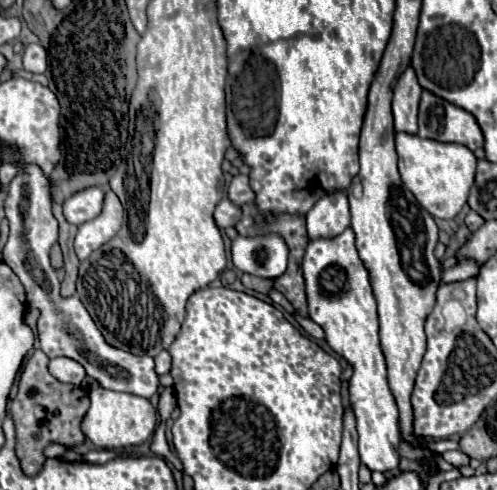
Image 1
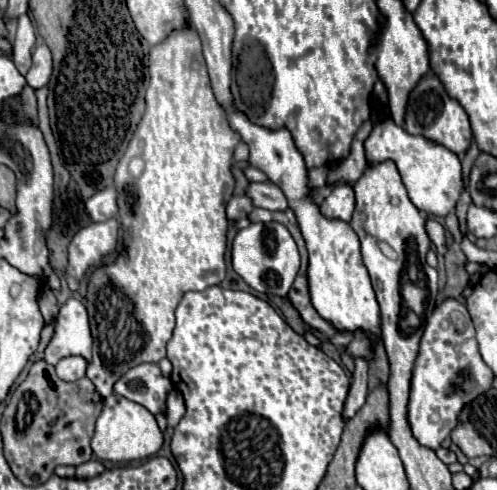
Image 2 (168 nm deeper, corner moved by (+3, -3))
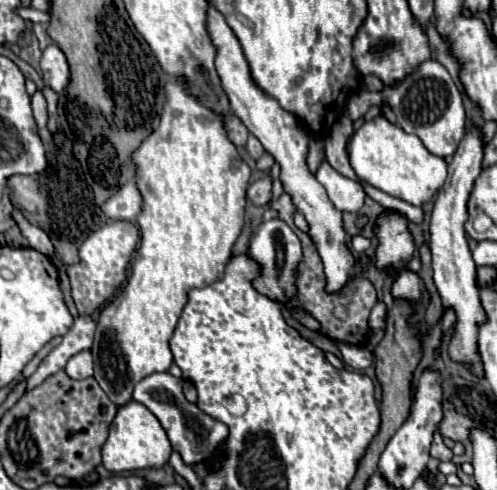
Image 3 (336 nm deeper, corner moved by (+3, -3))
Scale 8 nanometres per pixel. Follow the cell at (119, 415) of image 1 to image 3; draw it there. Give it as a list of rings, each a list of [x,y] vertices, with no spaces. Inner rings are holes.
[[[129,400],[127,404],[119,406],[115,422],[111,422],[107,442],[101,448],[101,456],[103,456],[103,466],[109,472],[159,468],[171,456],[171,442],[169,442],[163,426],[159,424],[159,420],[145,406],[139,406],[139,402]]]

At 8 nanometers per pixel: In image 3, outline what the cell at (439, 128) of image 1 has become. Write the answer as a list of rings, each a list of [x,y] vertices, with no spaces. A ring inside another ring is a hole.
[[[427,60],[423,62],[411,76],[407,76],[403,82],[399,82],[393,90],[391,86],[385,86],[381,92],[369,92],[361,90],[355,96],[351,96],[347,104],[347,114],[351,120],[359,120],[365,116],[369,110],[369,96],[371,96],[371,106],[377,106],[385,102],[393,108],[397,116],[397,126],[403,128],[409,134],[415,134],[421,138],[423,146],[441,158],[453,156],[459,142],[463,140],[465,134],[465,108],[461,100],[461,92],[449,72],[437,62],[437,60]]]

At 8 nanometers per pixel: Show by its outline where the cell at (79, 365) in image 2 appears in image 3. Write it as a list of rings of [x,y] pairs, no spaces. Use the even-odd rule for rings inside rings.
[[[79,352],[75,354],[73,358],[69,358],[67,366],[65,366],[65,372],[69,378],[75,378],[75,380],[83,380],[83,378],[89,378],[93,376],[93,358],[91,358],[91,352]]]

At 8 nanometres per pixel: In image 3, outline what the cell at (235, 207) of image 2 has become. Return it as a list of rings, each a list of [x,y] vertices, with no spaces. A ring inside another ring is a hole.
[[[265,176],[265,178],[259,178],[257,182],[249,184],[247,188],[247,200],[255,206],[263,206],[267,204],[271,198],[271,178]]]

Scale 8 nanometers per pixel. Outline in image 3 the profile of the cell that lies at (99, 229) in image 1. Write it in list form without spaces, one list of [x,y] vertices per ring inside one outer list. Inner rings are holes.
[[[125,220],[109,222],[87,236],[87,240],[79,248],[79,258],[81,258],[79,264],[67,268],[67,276],[71,280],[71,294],[79,314],[93,314],[115,294],[115,290],[125,280],[127,264],[137,246],[137,240],[139,240],[137,226]]]

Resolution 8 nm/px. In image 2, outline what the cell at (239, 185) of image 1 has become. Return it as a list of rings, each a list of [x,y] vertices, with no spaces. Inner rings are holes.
[[[251,182],[247,194],[251,194],[251,200],[255,202],[255,206],[259,208],[267,208],[267,210],[287,210],[287,200],[283,196],[283,192],[273,184],[273,182]]]

